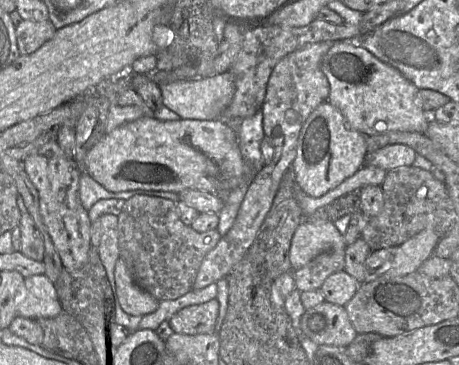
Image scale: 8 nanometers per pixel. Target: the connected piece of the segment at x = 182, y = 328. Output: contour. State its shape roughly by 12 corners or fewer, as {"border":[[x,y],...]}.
{"border":[[219,302],[187,306],[170,319],[174,333],[215,332]]}

